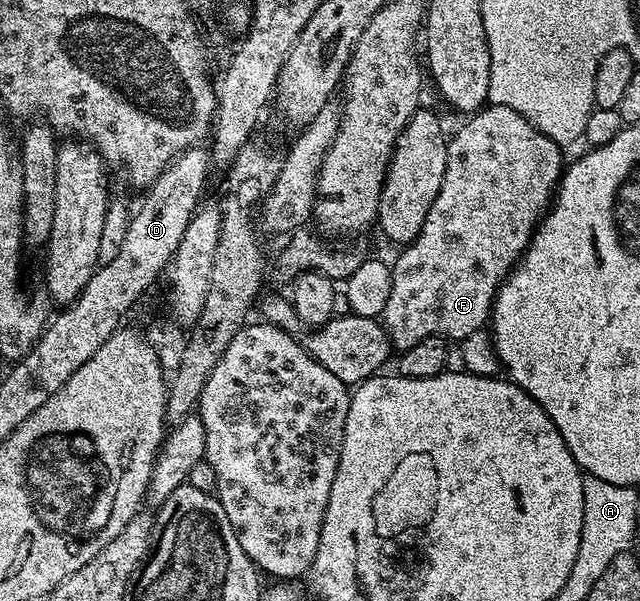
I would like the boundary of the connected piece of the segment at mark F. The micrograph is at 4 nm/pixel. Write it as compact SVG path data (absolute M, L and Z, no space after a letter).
M488 104L486 107L470 114L467 121L454 134L450 134L447 143L447 162L445 163L445 180L441 183L441 191L437 191L437 199L433 199L433 207L429 207L429 215L425 215L425 223L421 227L421 235L413 239L409 245L402 246L400 255L391 265L391 278L393 279L393 291L389 291L389 303L385 303L385 311L381 318L392 346L402 351L409 347L417 347L421 339L441 337L451 343L459 343L463 338L473 332L482 330L490 322L491 307L495 304L495 294L499 292L500 285L507 280L507 274L515 268L520 257L527 250L527 244L531 236L539 227L545 214L553 204L559 187L559 178L562 177L565 168L563 161L564 150L553 139L549 139L533 123L526 121L513 107L501 107Z

